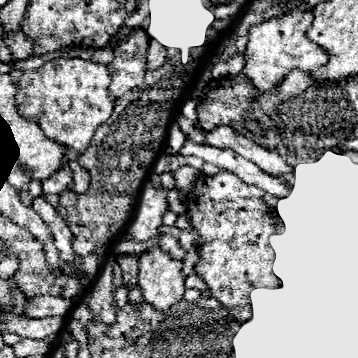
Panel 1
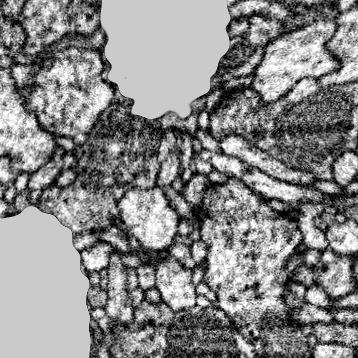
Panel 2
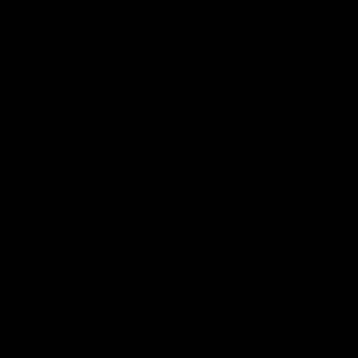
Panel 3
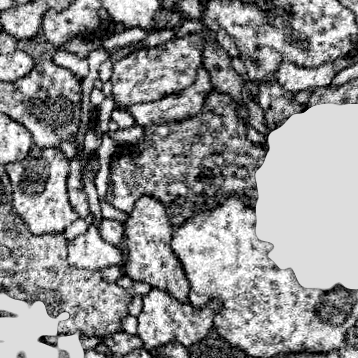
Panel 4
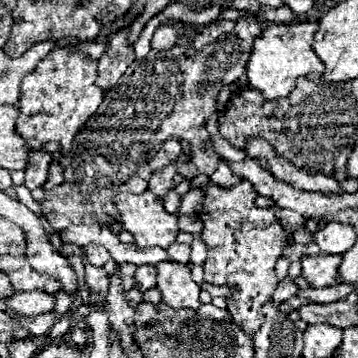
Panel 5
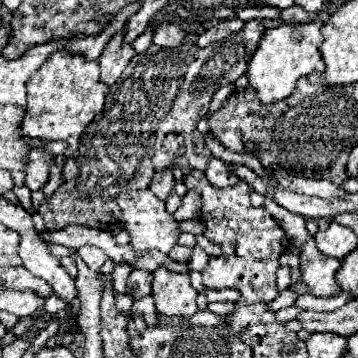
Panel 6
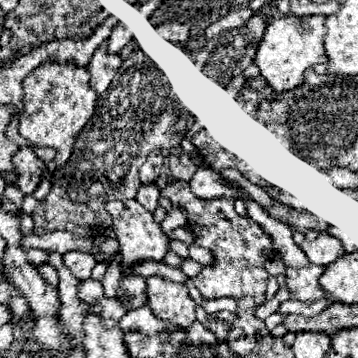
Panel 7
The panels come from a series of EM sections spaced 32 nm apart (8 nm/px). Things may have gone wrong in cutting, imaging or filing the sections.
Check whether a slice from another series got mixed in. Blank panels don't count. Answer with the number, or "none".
4

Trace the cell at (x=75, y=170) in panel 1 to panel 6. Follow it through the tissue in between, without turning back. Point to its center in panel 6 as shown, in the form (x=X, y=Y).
(x=56, y=178)

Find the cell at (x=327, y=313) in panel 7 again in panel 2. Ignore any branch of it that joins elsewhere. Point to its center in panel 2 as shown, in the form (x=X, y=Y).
(x=327, y=333)

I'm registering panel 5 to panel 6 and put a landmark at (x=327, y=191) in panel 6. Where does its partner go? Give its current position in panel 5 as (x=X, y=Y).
(x=329, y=188)

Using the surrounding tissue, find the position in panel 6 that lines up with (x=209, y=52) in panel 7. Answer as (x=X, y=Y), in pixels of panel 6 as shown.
(x=199, y=62)

